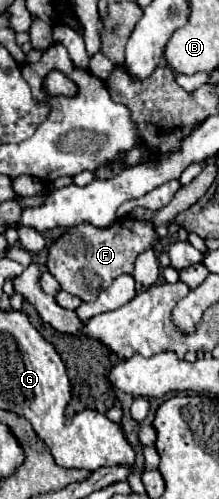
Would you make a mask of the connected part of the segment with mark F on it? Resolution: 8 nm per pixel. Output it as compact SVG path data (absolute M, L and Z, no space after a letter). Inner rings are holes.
M118 219L112 227L106 229L78 225L68 229L60 239L52 243L48 249L46 265L64 291L80 297L82 301L94 301L98 293L110 287L118 275L132 273L136 257L152 245L156 245L156 231L152 223Z

